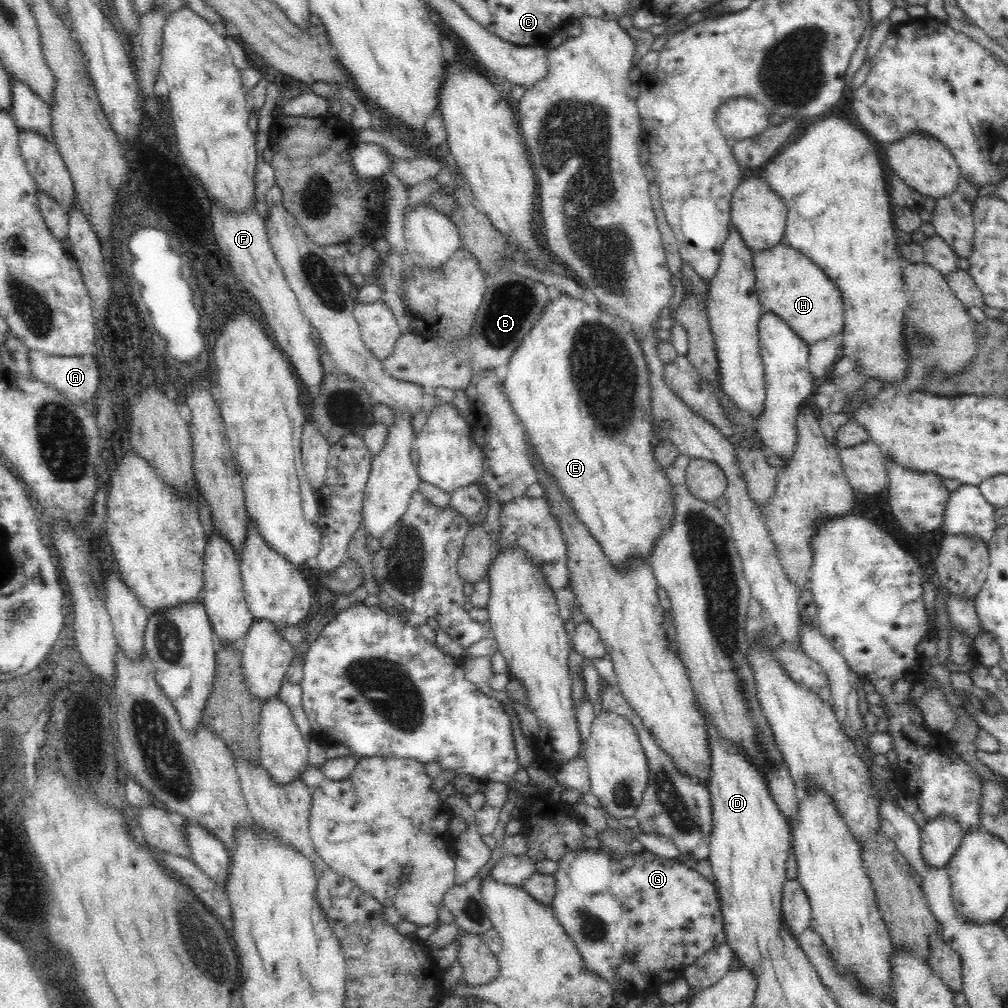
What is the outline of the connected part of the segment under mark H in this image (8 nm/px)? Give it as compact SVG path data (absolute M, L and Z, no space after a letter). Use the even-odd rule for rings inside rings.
M781 242L770 250L754 253L753 262L756 293L763 311L773 312L780 317L808 345L824 340L832 334L841 334L845 323L842 294L838 287L832 284L832 280L810 258Z

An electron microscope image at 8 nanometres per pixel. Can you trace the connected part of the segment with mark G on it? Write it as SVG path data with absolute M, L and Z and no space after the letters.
M584 848L583 850L572 850L560 858L557 861L557 870L552 875L555 878L555 893L549 906L552 907L556 920L560 922L566 934L576 945L586 968L590 972L596 973L600 978L607 980L614 992L622 991L628 999L636 996L645 999L649 995L656 995L659 988L665 983L672 983L676 978L681 978L686 966L690 966L700 955L726 940L720 909L721 902L716 897L714 883L700 874L698 870L689 868L676 859L661 858L645 849L639 853L620 852L615 854L603 848L599 850Z

